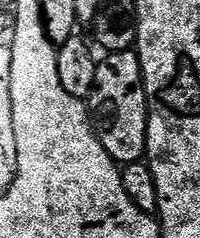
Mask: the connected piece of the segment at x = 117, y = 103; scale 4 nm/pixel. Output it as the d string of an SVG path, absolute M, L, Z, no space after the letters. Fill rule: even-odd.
M136 50L110 51L98 62L95 85L87 100L89 118L98 141L118 165L140 163L146 158L149 98Z

